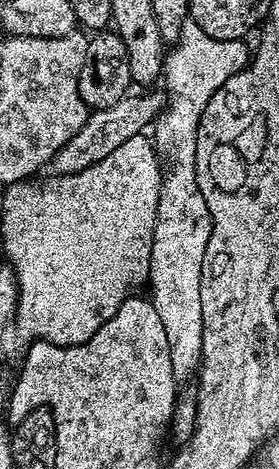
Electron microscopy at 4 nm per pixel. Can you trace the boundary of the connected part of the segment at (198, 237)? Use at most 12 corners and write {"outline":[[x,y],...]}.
{"outline":[[190,20],[165,53],[148,289],[178,384],[199,371],[212,217],[197,180],[210,97],[243,39]]}

